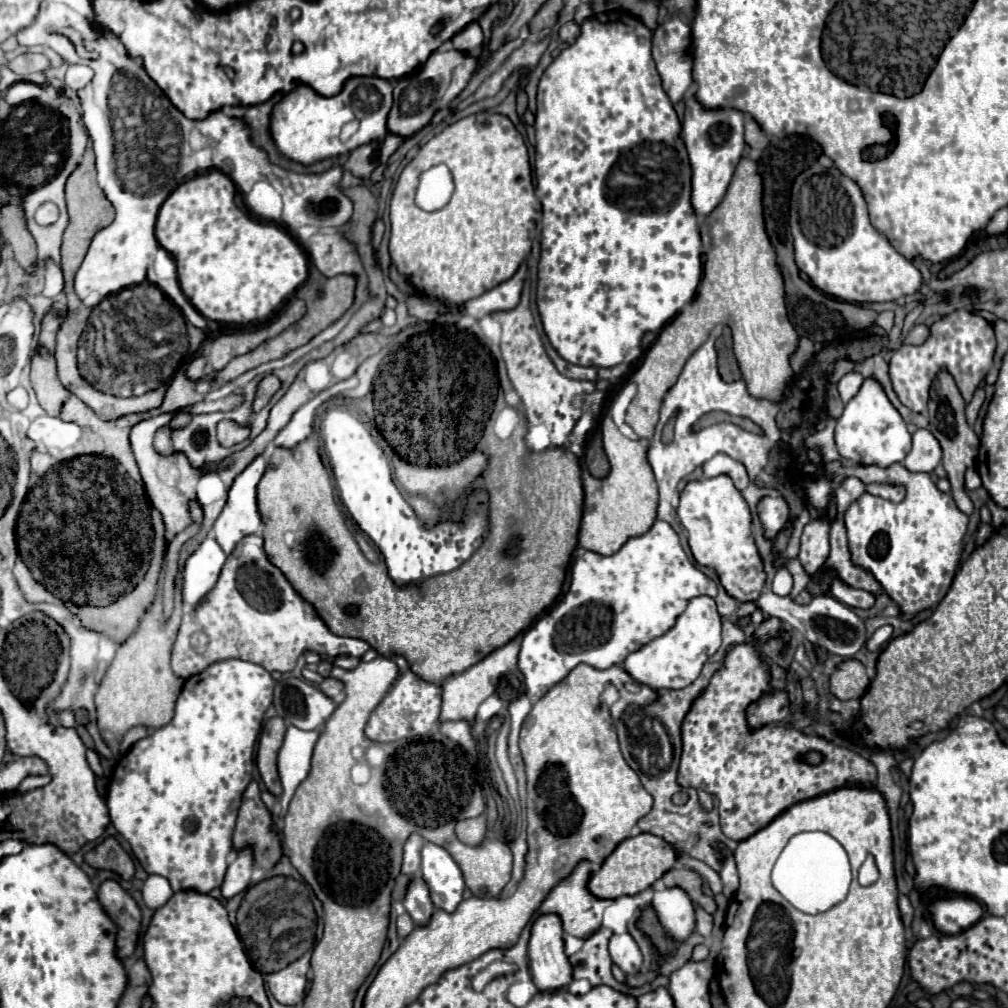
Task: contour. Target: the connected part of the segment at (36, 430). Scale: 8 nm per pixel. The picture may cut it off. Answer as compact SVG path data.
M53 416L37 418L29 428L29 438L37 440L43 450L47 450L59 460L69 460L83 454L81 450L83 436L85 432L81 426Z

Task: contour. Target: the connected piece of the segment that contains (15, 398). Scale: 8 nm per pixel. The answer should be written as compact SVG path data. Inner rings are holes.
M17 388L15 392L11 392L9 394L9 402L15 406L15 408L19 408L19 410L23 410L23 408L27 408L27 404L29 404L29 396L27 396L27 392L21 388Z

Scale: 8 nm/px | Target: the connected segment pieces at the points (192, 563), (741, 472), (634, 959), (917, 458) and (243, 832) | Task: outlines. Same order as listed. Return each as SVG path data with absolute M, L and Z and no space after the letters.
M209 534L201 546L185 560L181 572L181 600L189 610L197 610L205 602L205 594L213 590L221 568L225 564L225 552L219 548L215 538Z
M715 454L709 462L705 462L703 464L703 474L707 478L725 474L733 480L737 490L745 490L747 484L749 484L749 474L745 474L745 466L741 466L741 462L729 458L727 454Z
M613 934L609 940L609 954L625 974L637 974L641 970L643 956L631 934Z
M917 430L913 434L913 448L903 460L903 466L911 472L933 472L941 462L941 448L929 430Z
M255 780L249 782L241 806L239 818L233 832L235 850L251 844L255 846L255 864L263 868L273 868L281 856L281 836L271 832L271 814L261 802L261 790Z

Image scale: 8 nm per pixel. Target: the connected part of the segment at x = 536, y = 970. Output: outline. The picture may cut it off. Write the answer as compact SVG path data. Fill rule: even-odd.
M541 914L531 926L529 972L539 990L557 990L573 980L571 964L563 950L563 926L557 914Z

